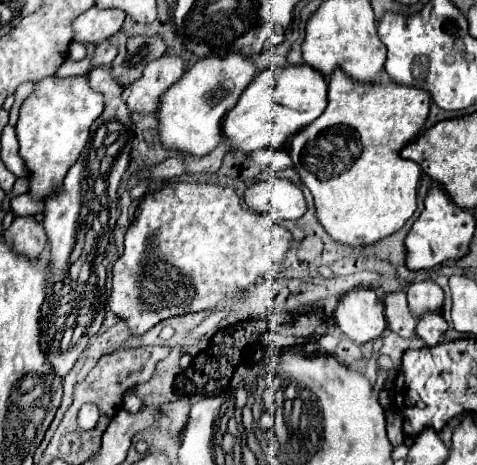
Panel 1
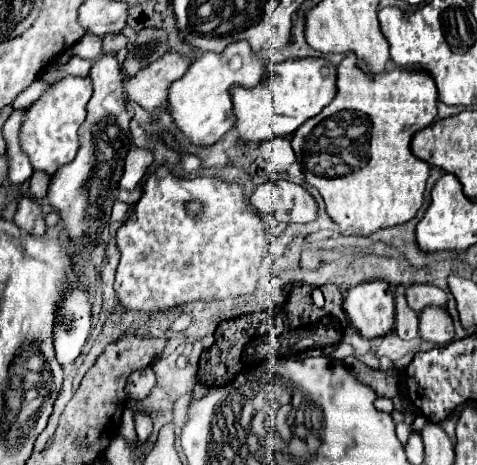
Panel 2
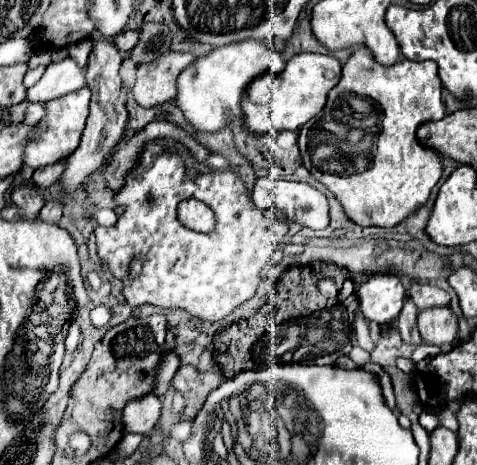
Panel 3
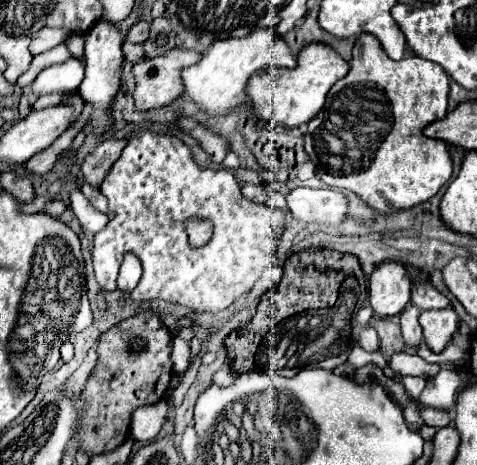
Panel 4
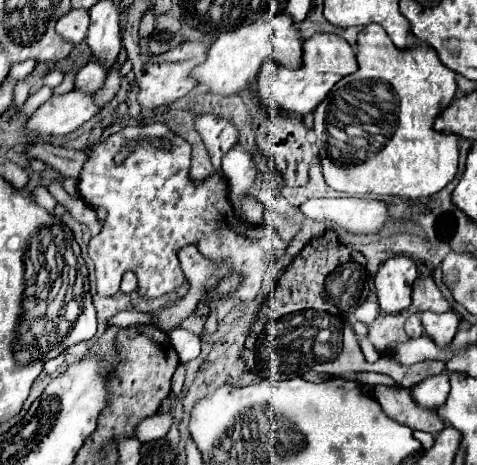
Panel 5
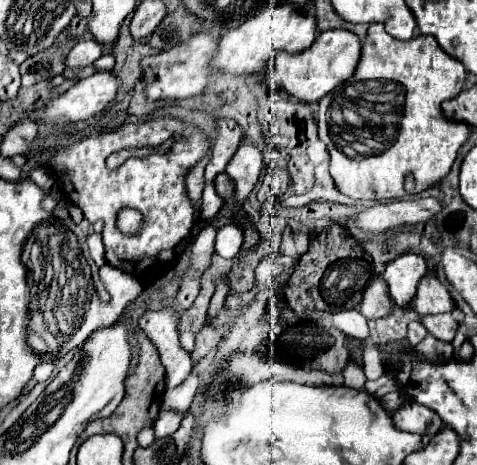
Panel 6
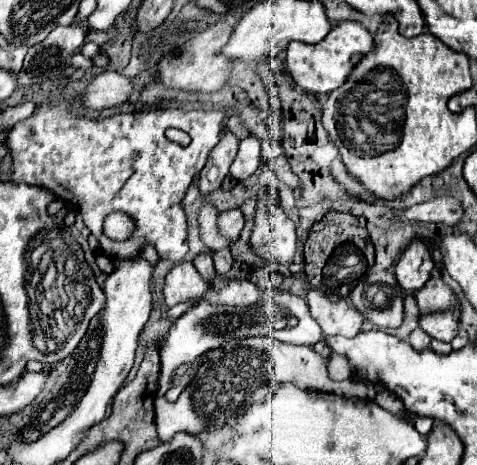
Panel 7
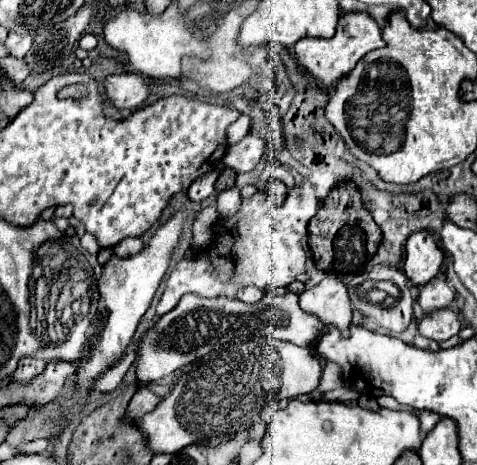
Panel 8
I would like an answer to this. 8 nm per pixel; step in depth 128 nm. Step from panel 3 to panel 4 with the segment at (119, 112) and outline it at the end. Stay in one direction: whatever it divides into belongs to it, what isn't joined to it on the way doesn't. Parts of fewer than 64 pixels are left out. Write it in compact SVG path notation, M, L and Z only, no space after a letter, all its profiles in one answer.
M98 20L86 34L86 46L84 46L84 58L86 58L86 74L84 80L78 88L78 92L82 94L82 98L90 104L94 104L94 114L90 116L86 128L88 134L102 134L110 124L112 124L112 116L108 114L108 108L116 96L116 92L120 90L120 76L122 76L122 42L124 36L118 32L116 24L110 24L108 20Z

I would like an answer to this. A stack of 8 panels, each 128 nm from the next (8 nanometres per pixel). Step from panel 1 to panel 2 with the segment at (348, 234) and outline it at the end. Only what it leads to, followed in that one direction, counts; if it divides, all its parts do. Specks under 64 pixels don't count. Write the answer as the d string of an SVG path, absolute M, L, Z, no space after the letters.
M348 54L340 66L338 66L338 92L334 96L334 100L314 118L310 118L308 122L304 122L292 136L292 148L302 164L302 170L306 170L306 182L314 188L320 190L322 198L324 198L324 204L326 204L326 212L328 216L340 226L340 232L342 234L356 234L356 236L368 236L380 228L388 228L388 226L398 226L398 224L404 224L408 222L410 218L416 216L416 212L420 210L422 202L424 202L424 190L426 190L426 180L430 176L430 166L416 158L410 150L410 140L414 136L416 130L422 130L426 126L430 126L438 114L438 92L436 92L436 86L434 86L434 80L432 76L428 76L428 72L420 70L420 68L410 68L410 70L404 70L404 68L394 68L394 70L386 70L382 74L366 74L364 70L358 68L356 64L356 54Z

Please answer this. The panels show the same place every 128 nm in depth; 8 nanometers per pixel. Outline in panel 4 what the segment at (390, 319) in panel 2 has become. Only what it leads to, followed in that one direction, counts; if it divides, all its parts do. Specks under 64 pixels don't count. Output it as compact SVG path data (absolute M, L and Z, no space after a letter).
M384 262L370 276L370 304L382 318L400 314L410 302L410 274L400 262Z

